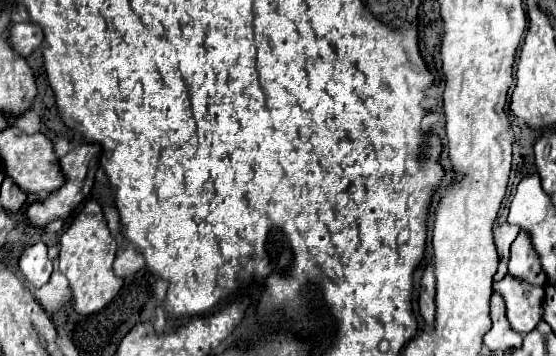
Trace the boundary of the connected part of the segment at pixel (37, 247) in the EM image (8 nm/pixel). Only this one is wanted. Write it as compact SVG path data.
M45 243L29 245L19 257L19 267L33 287L43 287L53 273L53 263L47 257Z

